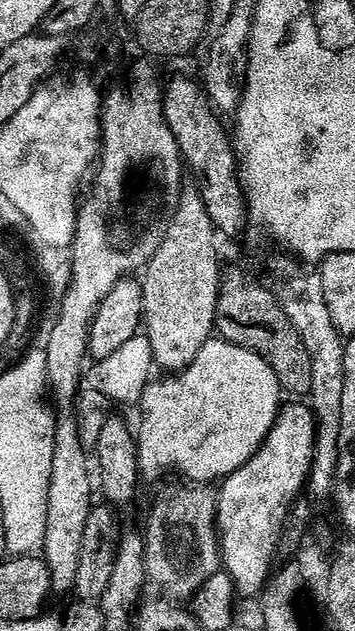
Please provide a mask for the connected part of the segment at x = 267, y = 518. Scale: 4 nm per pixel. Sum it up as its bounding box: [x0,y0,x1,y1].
[216,404,316,597]

